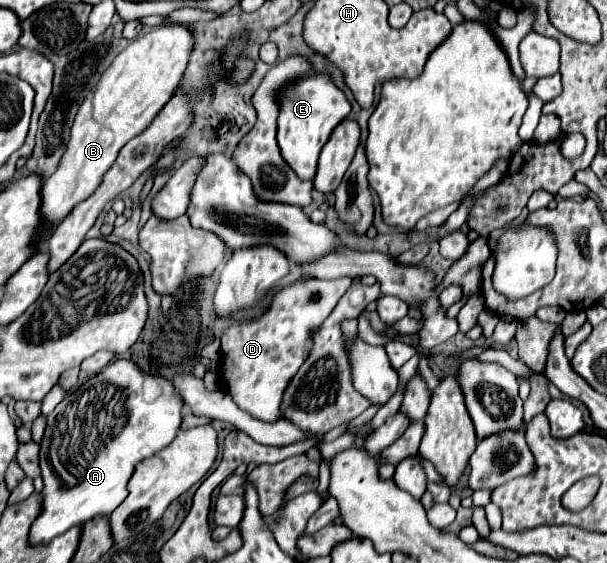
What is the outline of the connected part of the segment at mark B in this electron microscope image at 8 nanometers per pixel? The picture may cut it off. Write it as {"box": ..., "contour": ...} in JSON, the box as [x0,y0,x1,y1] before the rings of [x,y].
{"box":[40,25,192,237],"contour":[[[184,25],[158,27],[136,37],[102,73],[98,85],[86,95],[76,113],[70,141],[58,169],[42,183],[40,213],[42,223],[46,223],[44,231],[48,231],[44,235],[50,237],[62,219],[66,219],[80,201],[100,187],[102,177],[114,165],[118,151],[132,137],[142,133],[156,113],[168,103],[186,69],[190,49],[192,37]]]}

